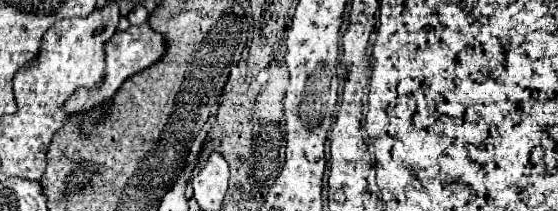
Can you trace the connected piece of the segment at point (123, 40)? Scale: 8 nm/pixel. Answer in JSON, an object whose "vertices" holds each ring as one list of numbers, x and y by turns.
{"vertices":[[148,23,136,25,136,27,132,25,126,31,116,31,114,37,104,43,104,53,106,53,106,73,104,73,102,85,94,87,94,89,86,89,86,87,76,89,72,93,72,97,62,105,64,113,78,113,84,107,96,107,96,105,104,103,104,99,110,99,130,75,140,73,142,69,150,67,164,55,164,39,156,31,152,31]]}

